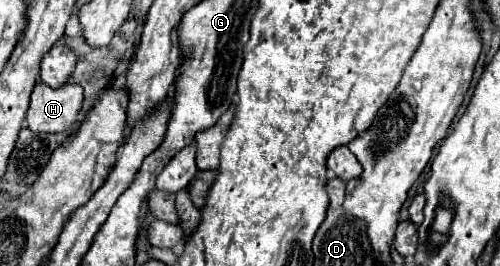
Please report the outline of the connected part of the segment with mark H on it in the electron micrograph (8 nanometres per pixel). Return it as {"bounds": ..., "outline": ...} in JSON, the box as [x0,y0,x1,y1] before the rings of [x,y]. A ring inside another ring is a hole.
{"bounds":[27,83,83,133],"outline":[[[37,83],[31,93],[27,111],[27,127],[35,133],[59,133],[71,129],[83,107],[83,87],[65,83],[51,89],[47,83]]]}

